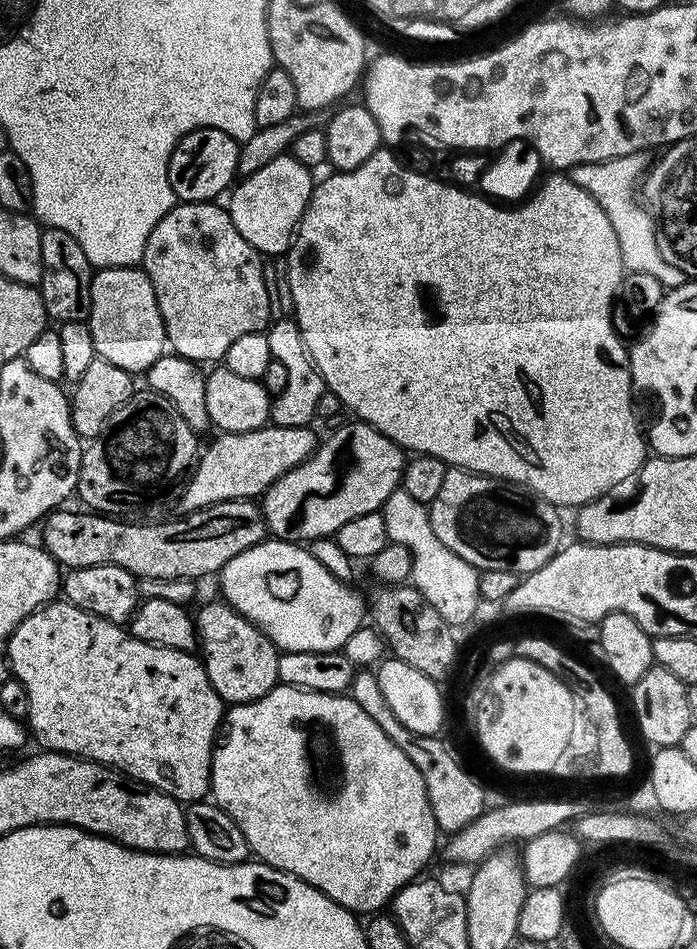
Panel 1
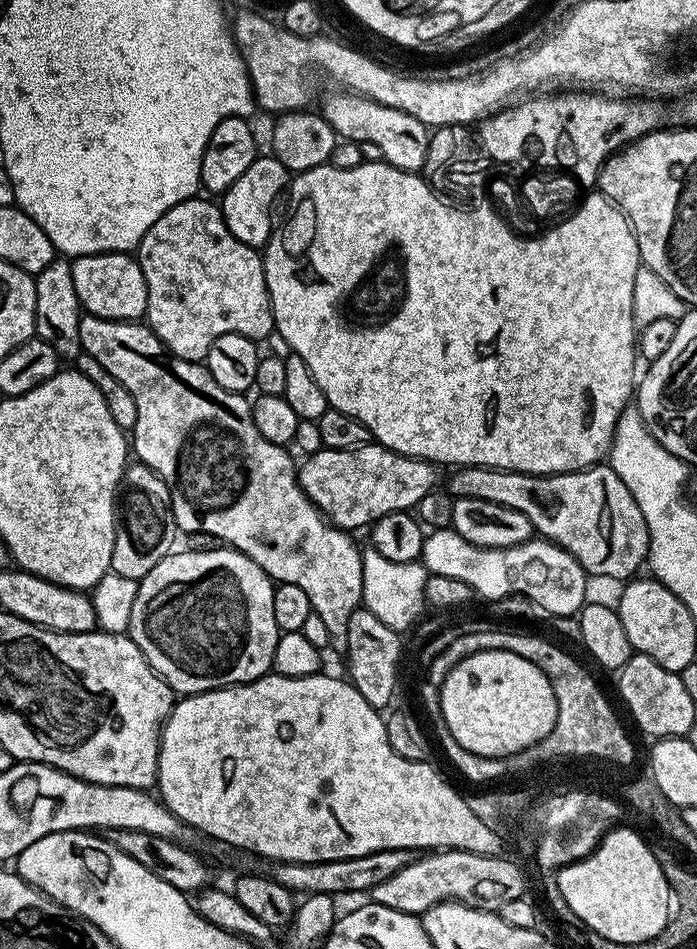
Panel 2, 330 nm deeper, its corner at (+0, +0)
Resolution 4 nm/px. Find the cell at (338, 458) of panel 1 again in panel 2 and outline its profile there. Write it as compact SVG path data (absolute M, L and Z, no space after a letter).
M603 463L591 468L581 468L579 472L553 472L550 476L535 476L529 472L511 472L505 468L480 468L476 464L460 466L449 478L446 490L456 500L481 500L494 502L494 506L506 506L518 510L530 518L533 529L543 539L552 541L559 548L565 548L572 557L584 567L589 577L605 576L608 580L627 581L635 577L636 572L648 558L648 527L638 502L626 490L626 482L614 474L611 466Z

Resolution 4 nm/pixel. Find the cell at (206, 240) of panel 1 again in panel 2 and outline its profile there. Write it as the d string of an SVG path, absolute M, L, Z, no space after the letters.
M193 198L166 210L142 238L138 259L148 287L146 323L159 340L178 358L207 361L214 338L242 334L260 342L273 335L272 303L264 277L264 257L246 242L234 238L224 221L219 203Z

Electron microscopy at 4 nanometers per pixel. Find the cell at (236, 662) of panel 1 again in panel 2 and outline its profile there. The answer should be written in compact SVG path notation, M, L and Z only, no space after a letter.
M212 546L205 552L179 552L173 550L168 553L150 574L138 581L138 594L134 598L134 610L130 610L130 626L127 635L131 636L133 642L142 650L146 662L162 677L173 693L183 694L184 696L194 696L197 692L209 692L215 688L230 688L233 684L248 684L252 680L259 680L261 676L269 675L272 672L274 662L274 650L278 646L280 637L280 627L278 622L274 622L274 594L276 588L271 576L268 576L259 566L257 566L249 556L236 551L231 546Z

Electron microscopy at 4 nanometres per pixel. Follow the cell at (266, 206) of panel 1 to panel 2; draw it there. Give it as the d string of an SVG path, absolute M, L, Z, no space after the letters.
M260 154L250 166L246 166L246 174L234 182L222 194L222 211L224 221L234 234L242 242L249 244L251 248L260 250L267 245L274 231L272 224L272 207L276 204L276 199L280 196L280 191L287 189L290 184L290 173L282 162L271 154Z

